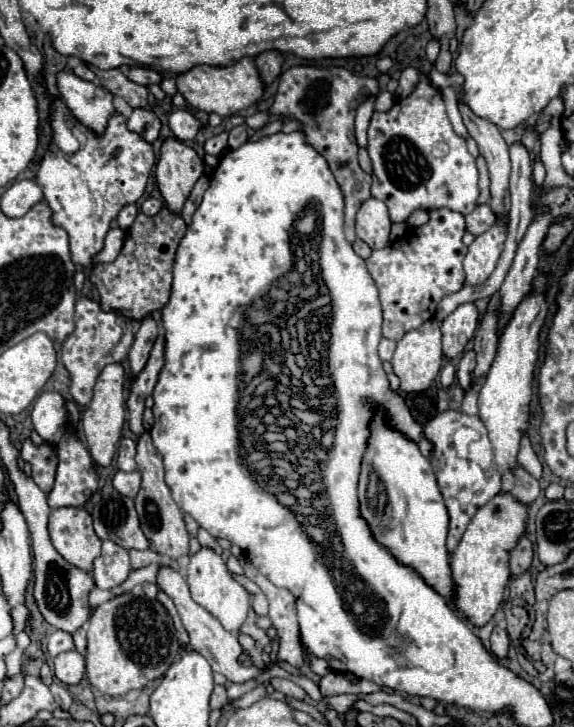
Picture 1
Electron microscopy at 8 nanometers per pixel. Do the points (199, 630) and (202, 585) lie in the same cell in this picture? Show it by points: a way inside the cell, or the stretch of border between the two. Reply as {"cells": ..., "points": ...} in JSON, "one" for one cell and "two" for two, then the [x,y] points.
{"cells":"two","points":[[184,572],[192,598],[200,606],[206,608],[212,616],[215,616],[226,630],[239,633]]}

